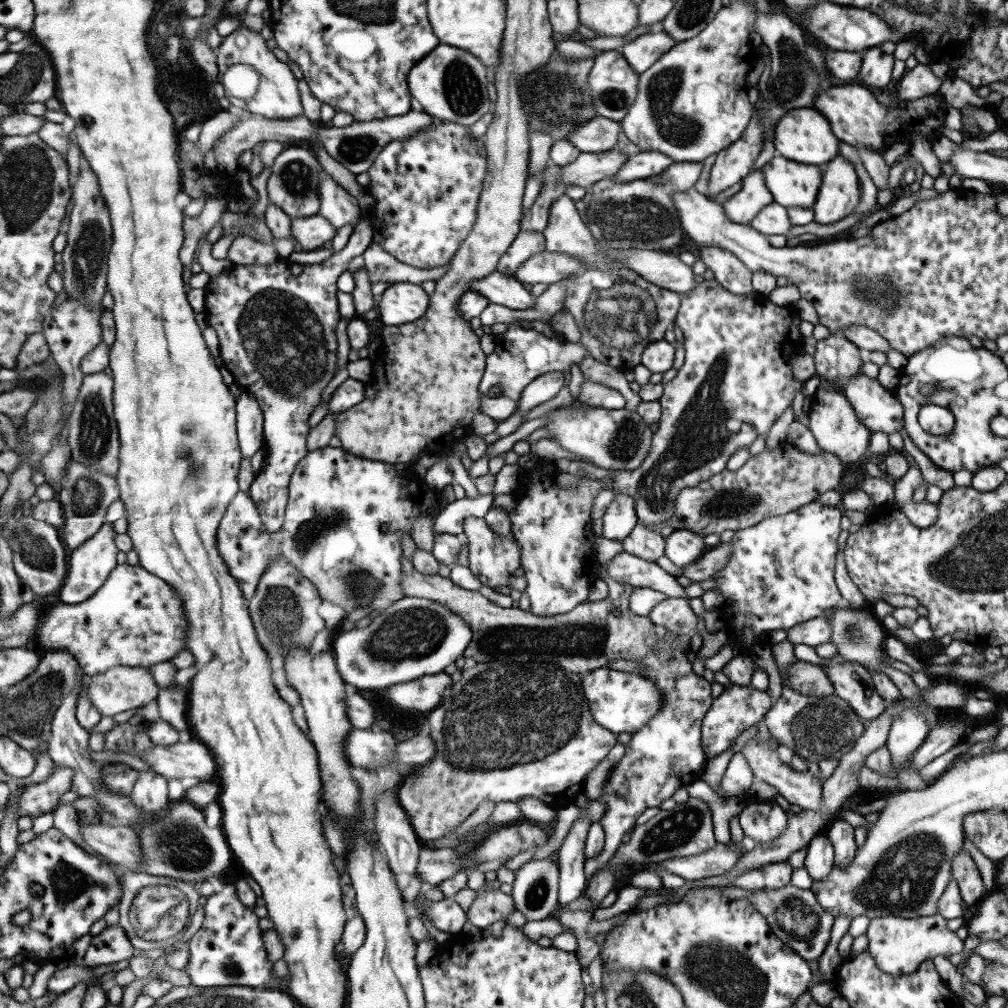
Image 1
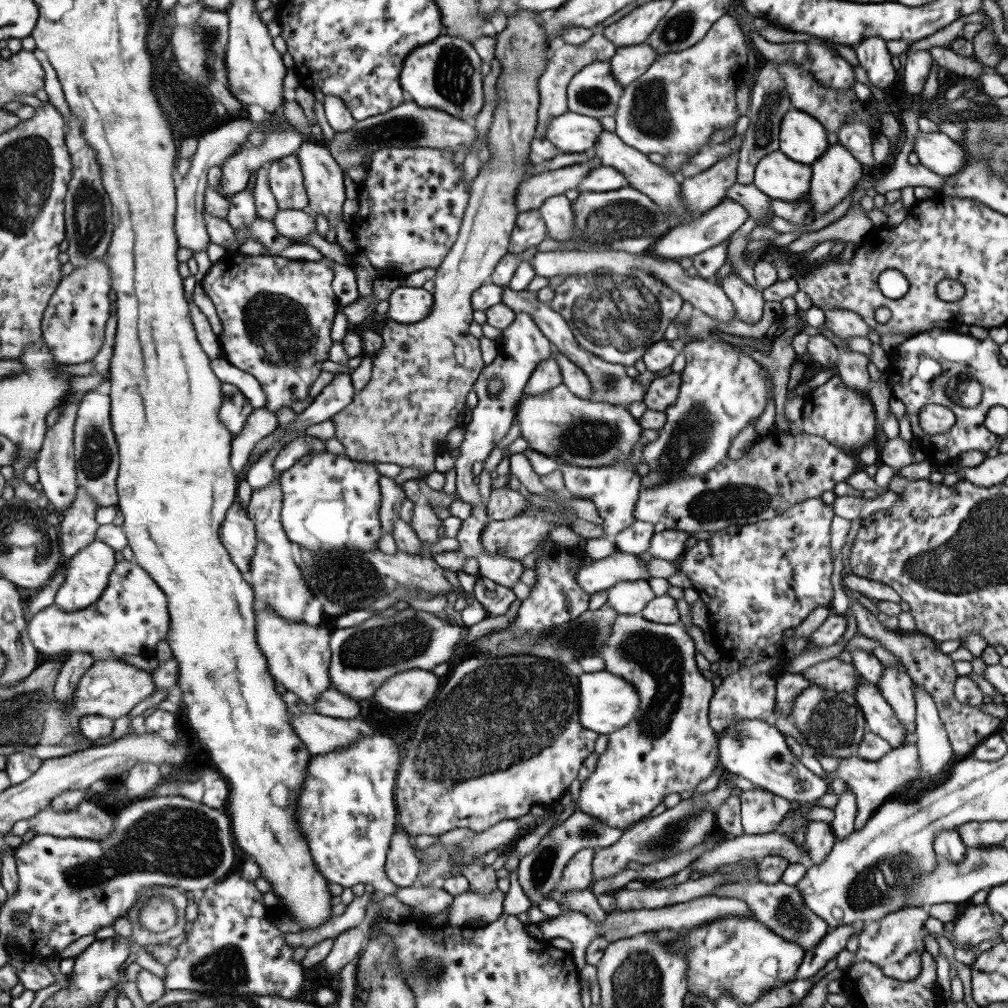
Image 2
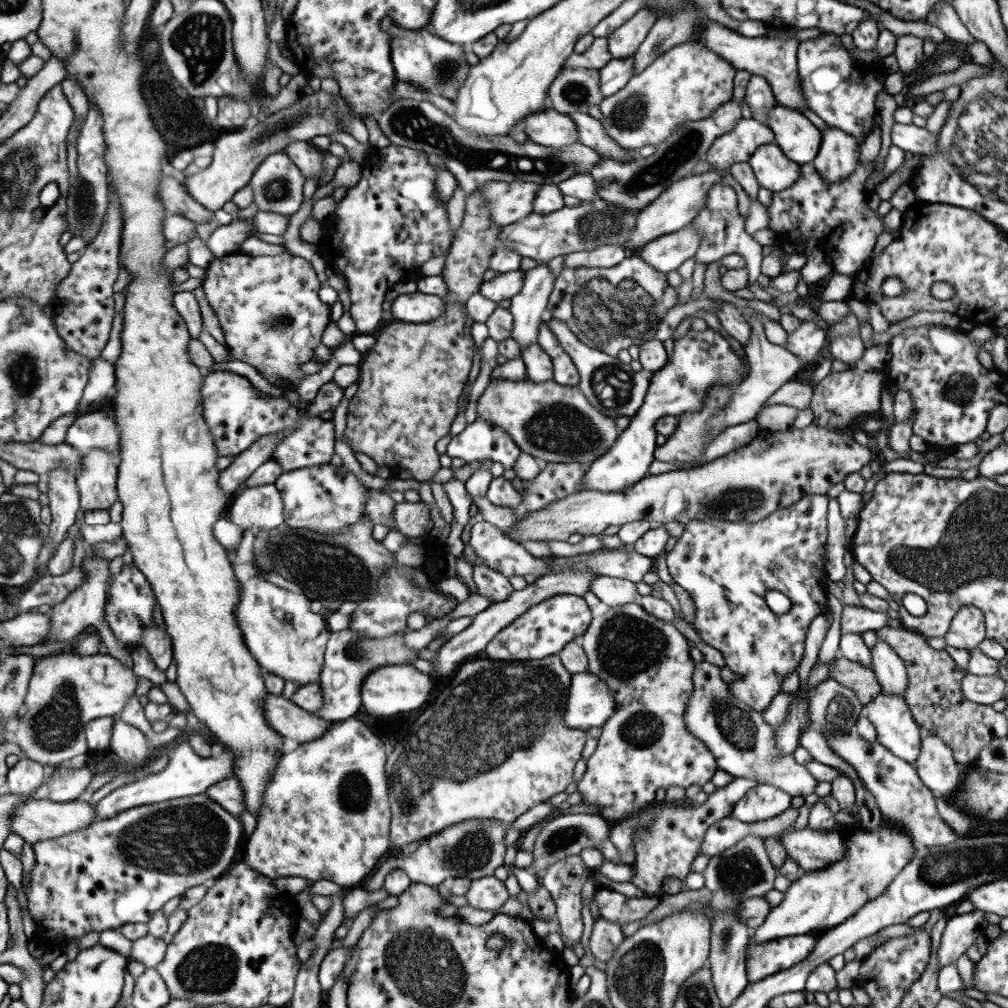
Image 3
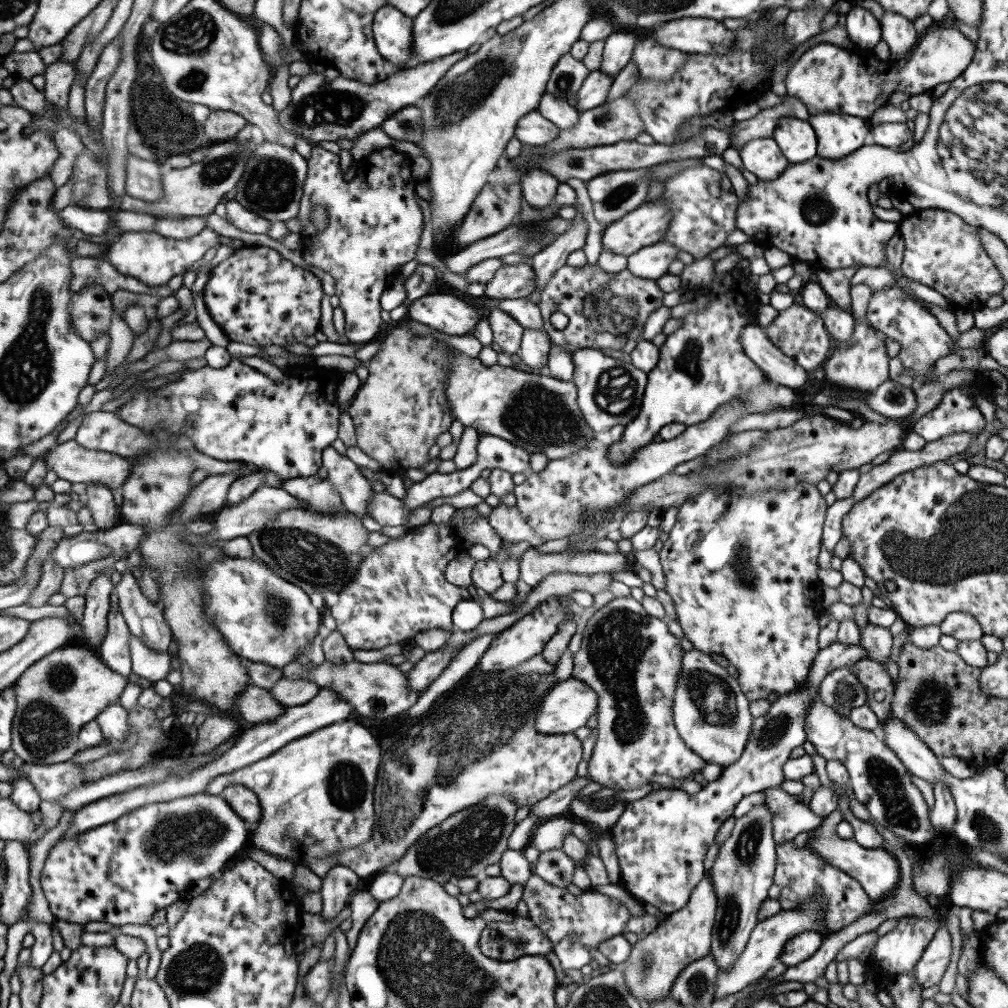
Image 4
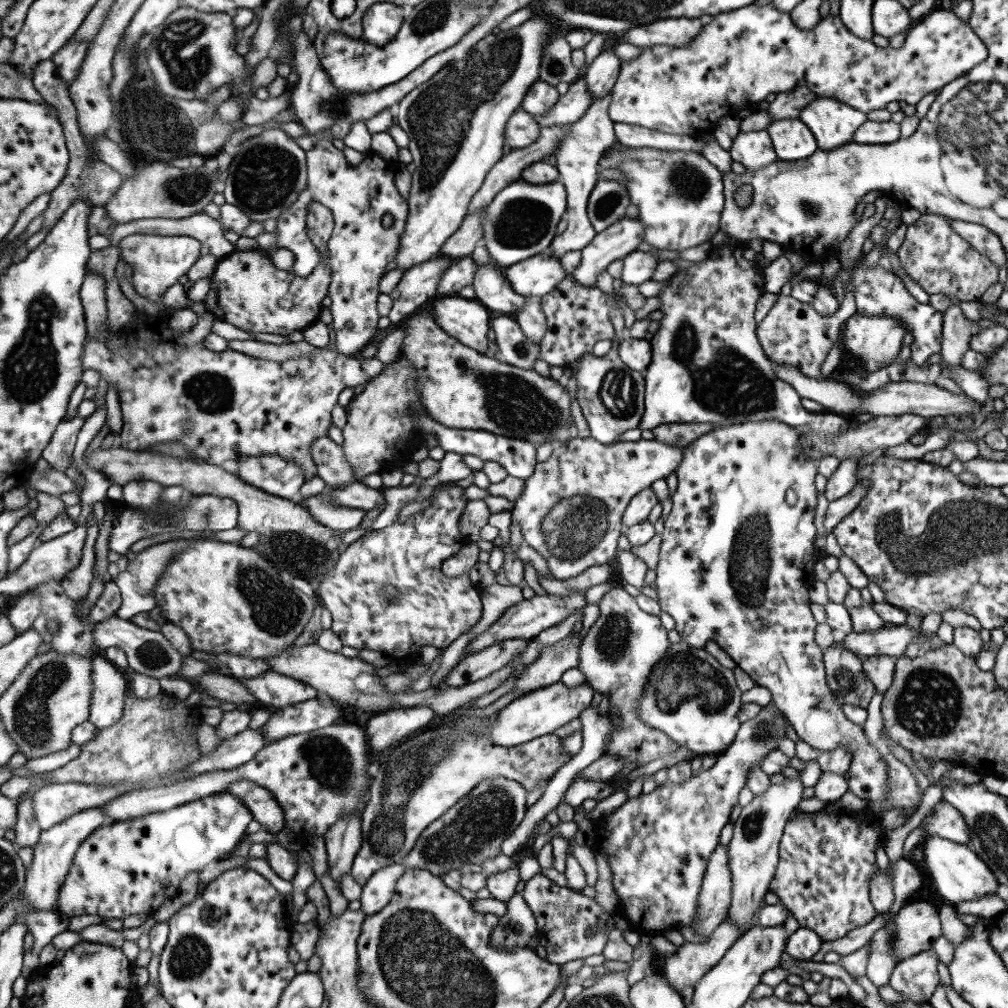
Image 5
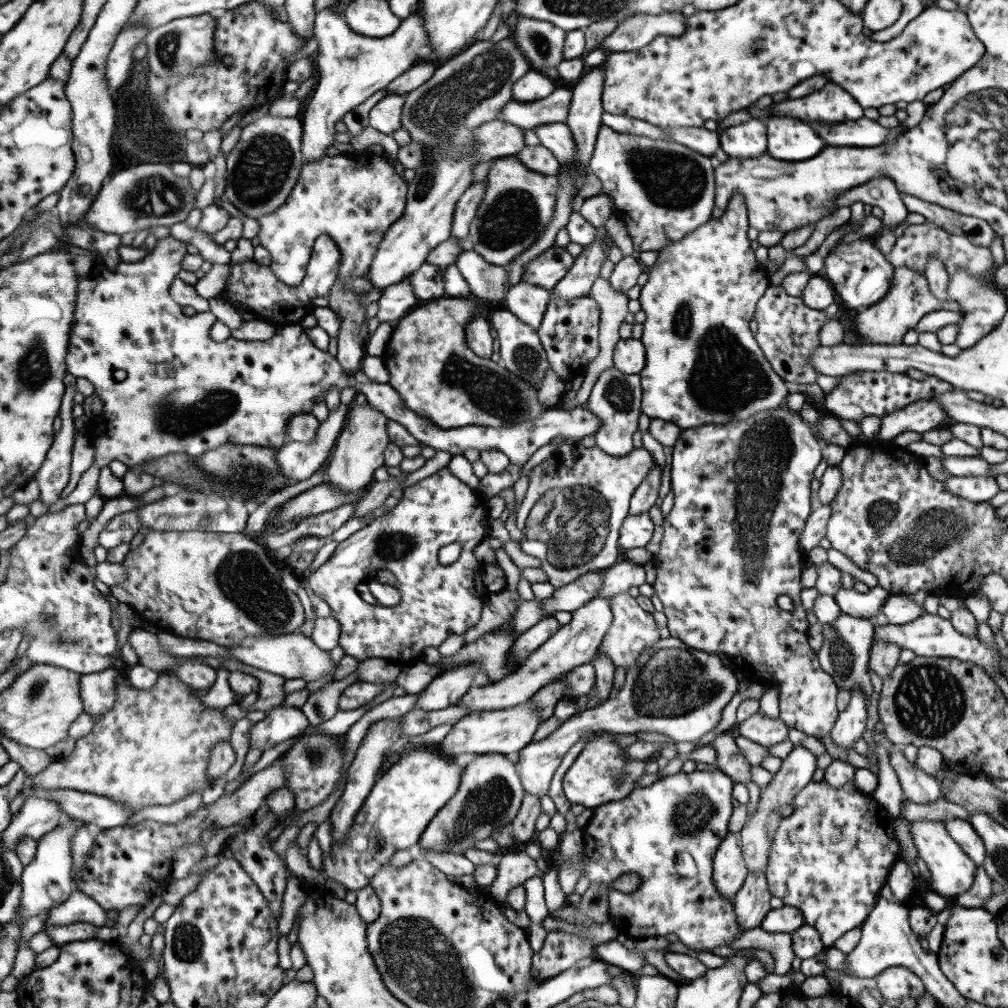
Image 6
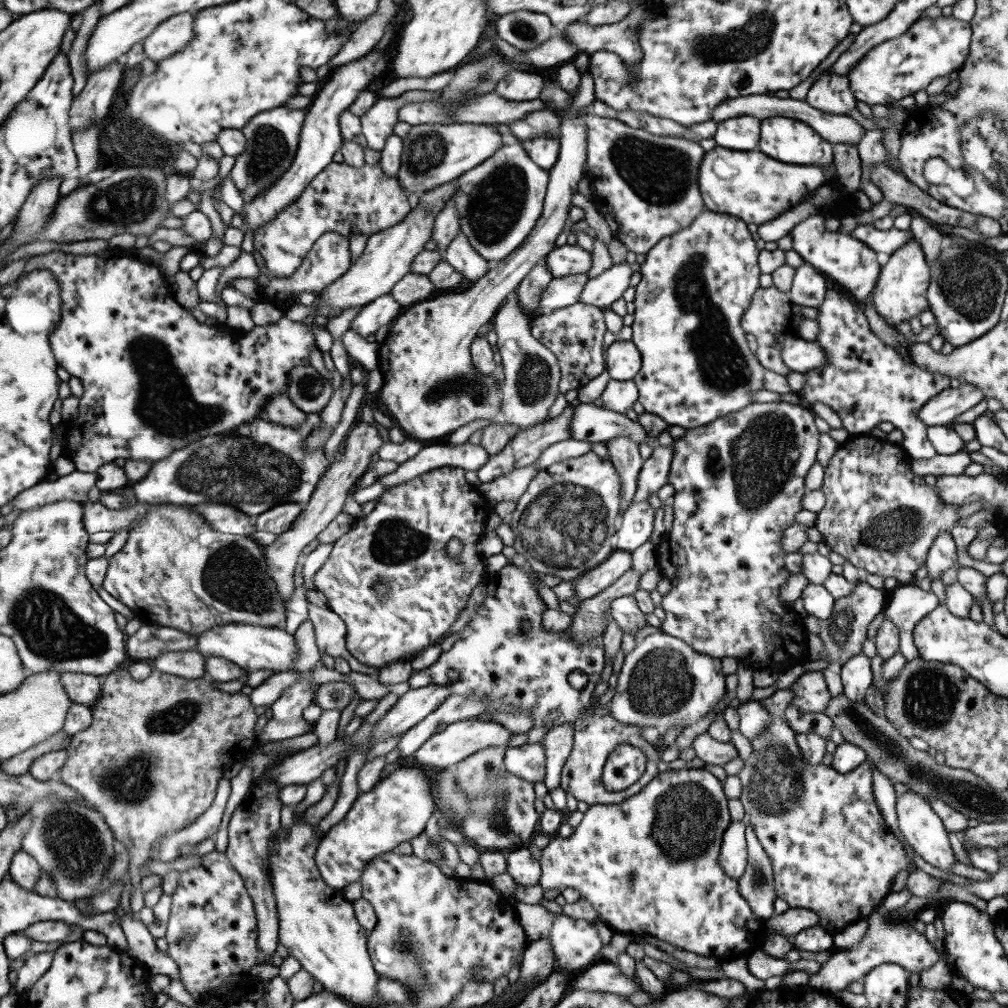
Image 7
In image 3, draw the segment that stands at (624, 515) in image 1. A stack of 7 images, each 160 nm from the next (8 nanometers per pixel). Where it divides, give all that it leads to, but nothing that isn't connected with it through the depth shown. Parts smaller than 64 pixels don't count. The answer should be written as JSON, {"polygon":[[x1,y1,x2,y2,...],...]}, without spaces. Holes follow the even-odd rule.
{"polygon":[[711,328,705,331,689,329,683,337,673,339,673,353,671,359,656,370,648,380,643,402,637,412,631,416,630,423,625,430,618,433,611,449,599,455,587,468,581,478,583,491,598,491,613,493,631,487,635,482,648,474,655,444,655,421,662,416,678,417,681,413,698,411,702,400,706,397,706,390,719,385,739,384,746,377,743,363,731,351,729,344,717,331]]}

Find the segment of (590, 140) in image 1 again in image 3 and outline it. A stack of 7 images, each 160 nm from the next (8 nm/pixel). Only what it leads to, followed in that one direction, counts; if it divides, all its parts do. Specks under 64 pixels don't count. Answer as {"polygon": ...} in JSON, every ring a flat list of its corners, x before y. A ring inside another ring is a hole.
{"polygon":[[553,109,525,117,520,127,529,141,541,146,563,148,578,142,573,120]]}

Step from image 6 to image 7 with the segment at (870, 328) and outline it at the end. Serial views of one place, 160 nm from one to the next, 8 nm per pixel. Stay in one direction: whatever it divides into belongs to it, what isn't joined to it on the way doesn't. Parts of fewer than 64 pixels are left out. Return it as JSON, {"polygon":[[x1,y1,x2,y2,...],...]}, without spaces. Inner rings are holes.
{"polygon":[[914,239,899,247,882,267,874,284,870,302,875,312,892,327,910,318,918,316,920,312,928,309,926,288,929,282,929,266,925,263,923,252]]}

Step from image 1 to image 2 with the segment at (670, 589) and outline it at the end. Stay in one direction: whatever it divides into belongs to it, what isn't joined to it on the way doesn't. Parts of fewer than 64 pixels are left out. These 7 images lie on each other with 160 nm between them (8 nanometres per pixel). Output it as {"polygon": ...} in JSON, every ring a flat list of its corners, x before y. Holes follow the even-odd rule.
{"polygon":[[621,551,611,553,600,561,585,563,576,572,577,586,587,595,599,590,607,591,621,581,648,579,643,560]]}

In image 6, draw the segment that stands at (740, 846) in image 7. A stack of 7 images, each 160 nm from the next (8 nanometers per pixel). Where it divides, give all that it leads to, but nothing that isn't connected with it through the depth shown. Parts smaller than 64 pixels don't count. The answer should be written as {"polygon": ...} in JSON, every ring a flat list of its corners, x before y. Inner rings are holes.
{"polygon":[[727,833,717,845,712,858,712,881,716,892,731,902,746,877,737,833]]}

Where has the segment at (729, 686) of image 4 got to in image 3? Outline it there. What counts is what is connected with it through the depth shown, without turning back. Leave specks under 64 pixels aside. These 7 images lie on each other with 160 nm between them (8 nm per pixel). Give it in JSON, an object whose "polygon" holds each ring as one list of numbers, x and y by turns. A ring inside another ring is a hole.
{"polygon":[[706,661,694,663,692,674,692,695,688,698,683,720,686,732,689,732,693,738,703,742,706,749,715,759,716,768,724,770,727,774,737,778,758,777,758,784,770,784,779,790,785,792,790,797,811,794,818,783,808,770,793,760,792,753,780,755,773,742,772,726,767,724,760,712,749,708,740,700,737,700,728,691,727,683,719,677,719,667]]}

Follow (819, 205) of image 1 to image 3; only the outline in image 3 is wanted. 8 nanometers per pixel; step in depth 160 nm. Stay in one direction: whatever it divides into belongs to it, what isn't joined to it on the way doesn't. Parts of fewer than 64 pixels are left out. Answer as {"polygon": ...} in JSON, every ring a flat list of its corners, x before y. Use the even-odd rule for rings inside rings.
{"polygon":[[828,127,821,136,817,154,810,164,828,182,847,178,858,164,861,142,838,128]]}

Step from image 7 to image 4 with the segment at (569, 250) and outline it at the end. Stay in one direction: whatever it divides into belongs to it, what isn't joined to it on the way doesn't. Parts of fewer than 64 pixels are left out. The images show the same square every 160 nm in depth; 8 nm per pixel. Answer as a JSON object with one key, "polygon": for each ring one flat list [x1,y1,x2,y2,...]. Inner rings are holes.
{"polygon":[[529,263,515,265,501,265,494,272,493,278,484,283,483,296,495,298,527,297,534,289,536,278]]}

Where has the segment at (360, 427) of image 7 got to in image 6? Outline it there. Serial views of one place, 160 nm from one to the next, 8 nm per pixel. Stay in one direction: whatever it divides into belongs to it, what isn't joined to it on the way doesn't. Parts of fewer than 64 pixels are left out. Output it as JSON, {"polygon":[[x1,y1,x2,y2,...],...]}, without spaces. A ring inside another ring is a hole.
{"polygon":[[353,402,350,405,346,425,343,427,333,454,328,461,325,484,331,484,335,490,345,494,361,492,375,480,375,470,385,466,385,450,389,446,388,424,390,418,376,409,371,403,363,405]]}

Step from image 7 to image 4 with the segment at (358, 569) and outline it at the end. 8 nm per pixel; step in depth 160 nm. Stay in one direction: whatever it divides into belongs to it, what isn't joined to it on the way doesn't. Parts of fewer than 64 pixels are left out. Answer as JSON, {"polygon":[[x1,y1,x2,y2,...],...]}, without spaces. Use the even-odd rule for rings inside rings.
{"polygon":[[451,522,428,523,419,528,411,529,397,540,389,541,377,548,371,548,367,553,357,576,351,584,338,594,338,603,331,607,332,615,338,622,338,631,343,633,350,647,357,650,379,650,391,644,405,642,416,638,419,633,429,629,453,630,451,613,461,600,470,601,474,598,472,589,455,587,445,582,444,570,449,560,455,556,457,542,451,536]]}

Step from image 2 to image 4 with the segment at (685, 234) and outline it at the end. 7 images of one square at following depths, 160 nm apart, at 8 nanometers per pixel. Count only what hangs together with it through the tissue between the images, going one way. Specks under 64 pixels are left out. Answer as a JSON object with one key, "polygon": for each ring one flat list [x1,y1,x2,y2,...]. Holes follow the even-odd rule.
{"polygon":[[655,241,627,256,626,268,633,276,656,280,667,273,667,266,677,259,679,251,667,241]]}

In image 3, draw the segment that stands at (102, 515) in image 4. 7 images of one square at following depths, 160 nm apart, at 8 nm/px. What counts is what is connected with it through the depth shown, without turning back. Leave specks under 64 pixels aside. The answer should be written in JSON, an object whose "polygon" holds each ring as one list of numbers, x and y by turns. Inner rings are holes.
{"polygon":[[93,448,83,454,83,472,77,473,82,508,85,511,110,510,119,500,119,468,109,450]]}

